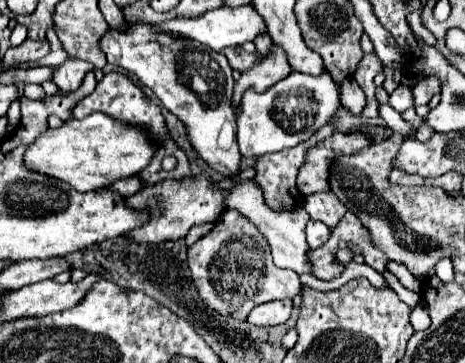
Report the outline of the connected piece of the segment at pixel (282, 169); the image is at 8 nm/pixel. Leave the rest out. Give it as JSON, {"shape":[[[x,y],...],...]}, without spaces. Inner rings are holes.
{"shape":[[[327,124],[315,132],[314,136],[298,144],[296,148],[290,148],[290,150],[282,150],[282,152],[274,152],[274,154],[266,154],[262,158],[258,158],[258,162],[254,164],[254,170],[256,170],[256,176],[252,180],[258,180],[258,186],[262,188],[264,192],[264,200],[266,204],[270,204],[270,208],[274,208],[276,212],[286,212],[286,210],[294,210],[302,204],[304,196],[298,192],[296,188],[296,176],[298,176],[298,168],[302,168],[302,162],[306,162],[306,152],[310,148],[314,148],[317,143],[330,137],[334,133],[334,127],[331,124]]]}

